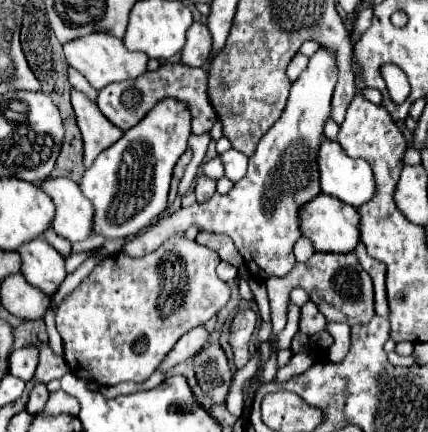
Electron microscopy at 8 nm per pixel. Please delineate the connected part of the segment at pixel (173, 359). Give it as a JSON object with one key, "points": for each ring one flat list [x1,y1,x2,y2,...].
{"points":[[203,326,193,328,191,332,187,332,187,334,173,346,173,350,167,354,167,358,163,360,163,364,161,364,159,370,167,372,167,370,171,370,173,366,177,366,179,362,183,362,183,360,195,356,201,348,205,348,207,342,209,342,209,332,207,332]]}

